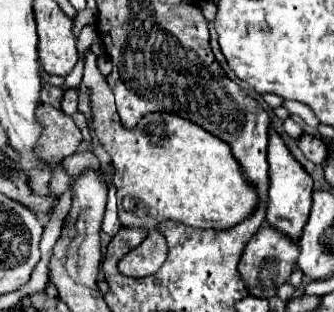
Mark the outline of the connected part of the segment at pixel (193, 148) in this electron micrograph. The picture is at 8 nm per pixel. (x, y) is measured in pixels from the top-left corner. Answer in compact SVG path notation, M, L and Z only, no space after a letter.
M87 50L83 86L91 88L91 106L95 118L95 134L109 152L115 166L115 186L119 202L119 220L125 228L145 228L147 238L131 250L119 264L125 276L141 278L155 274L169 252L159 224L173 220L191 228L227 230L247 220L259 206L257 188L245 178L227 142L209 134L201 126L169 112L147 114L137 130L121 126L115 110L113 94L105 76L97 68L97 56Z

